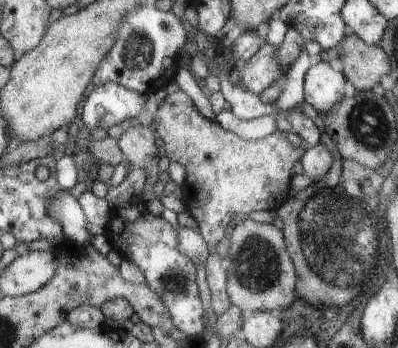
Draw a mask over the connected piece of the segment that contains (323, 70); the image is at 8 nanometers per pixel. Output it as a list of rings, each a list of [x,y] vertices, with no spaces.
[[[327,62],[310,66],[304,76],[304,103],[311,105],[319,115],[331,110],[342,98],[345,77],[333,71]]]

